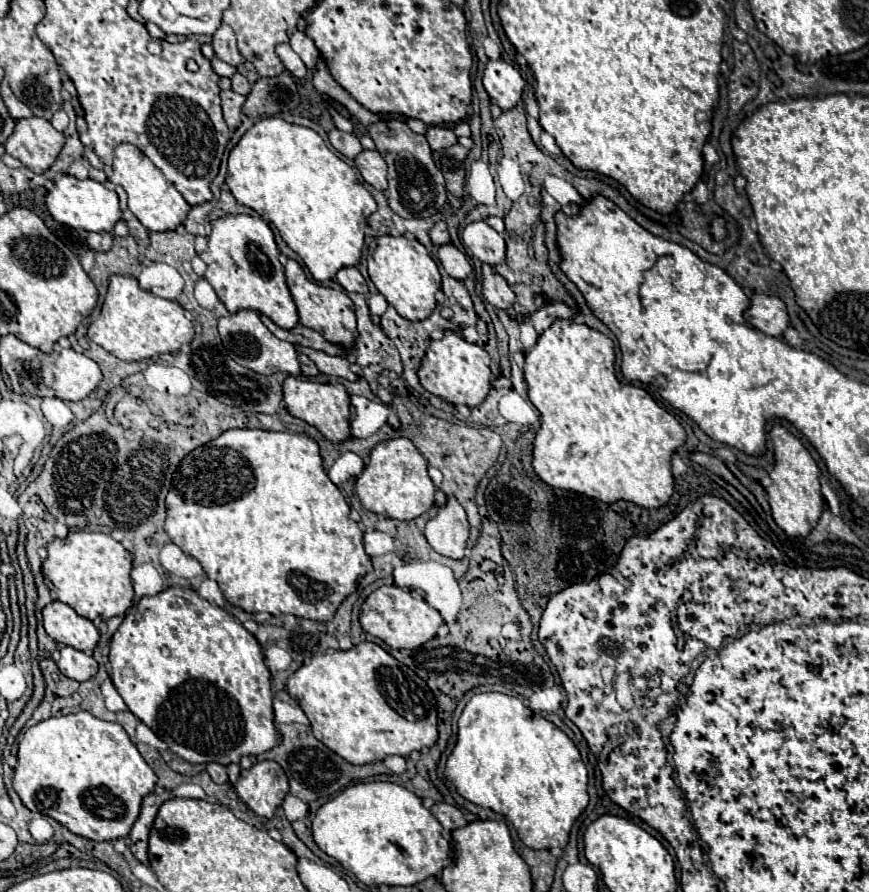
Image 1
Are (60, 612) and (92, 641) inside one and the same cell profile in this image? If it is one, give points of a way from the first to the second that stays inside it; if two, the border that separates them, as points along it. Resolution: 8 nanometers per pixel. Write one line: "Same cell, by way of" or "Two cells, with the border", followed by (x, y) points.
Same cell, by way of (74, 630)

